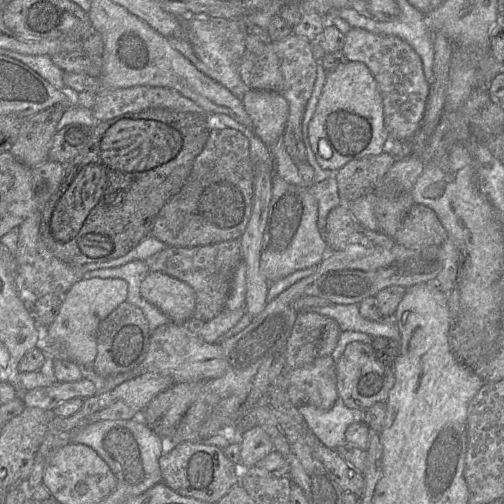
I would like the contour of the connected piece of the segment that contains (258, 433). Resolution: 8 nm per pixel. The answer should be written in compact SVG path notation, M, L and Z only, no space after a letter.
M254 427L243 432L240 436L240 467L254 467L260 460L274 451L269 435L261 428Z

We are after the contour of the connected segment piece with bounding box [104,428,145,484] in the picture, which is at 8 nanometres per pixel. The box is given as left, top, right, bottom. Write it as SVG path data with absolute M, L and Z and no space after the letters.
M117 428L109 432L104 441L105 449L122 466L124 480L130 484L143 481L145 473L139 447L131 432Z

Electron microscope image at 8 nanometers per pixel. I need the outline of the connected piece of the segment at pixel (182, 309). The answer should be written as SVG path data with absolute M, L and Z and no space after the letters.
M149 272L140 286L141 296L157 307L172 322L192 318L195 293L186 283L161 272Z

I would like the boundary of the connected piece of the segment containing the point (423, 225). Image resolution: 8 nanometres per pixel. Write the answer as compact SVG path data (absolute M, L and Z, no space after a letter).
M413 204L397 230L394 240L407 248L440 246L446 232L435 213L421 204Z

